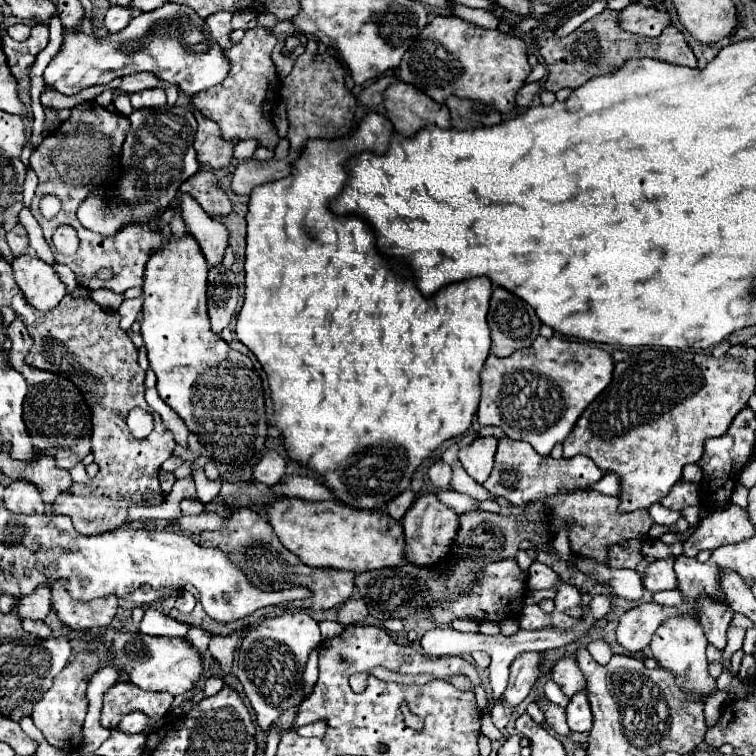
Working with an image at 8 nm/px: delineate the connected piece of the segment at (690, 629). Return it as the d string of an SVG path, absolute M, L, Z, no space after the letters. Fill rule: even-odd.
M687 614L667 618L667 622L663 622L659 626L659 630L655 632L655 636L651 640L653 658L663 668L671 670L677 676L677 684L689 694L689 698L693 698L697 694L703 694L707 698L715 690L715 680L707 672L705 648L707 648L707 638L705 638L703 626L695 618L691 618Z

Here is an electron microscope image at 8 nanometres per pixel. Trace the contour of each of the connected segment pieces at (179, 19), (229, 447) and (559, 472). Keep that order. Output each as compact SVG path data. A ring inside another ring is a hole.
M167 2L161 8L145 12L131 20L121 32L109 38L95 38L83 32L65 34L59 54L49 62L43 72L45 84L61 94L73 96L83 88L95 84L107 84L117 76L127 76L133 72L153 72L169 84L181 86L181 90L191 96L195 92L217 86L227 76L229 64L223 58L219 44L209 38L205 20L201 20L195 10ZM189 32L199 34L189 34ZM187 36L187 38L183 38Z
M187 234L181 240L169 240L161 246L145 266L143 276L143 314L141 338L147 348L149 366L157 376L157 392L161 400L171 406L187 428L199 436L205 446L211 446L217 454L229 454L231 458L241 458L241 454L255 454L255 450L265 450L267 440L267 414L265 414L265 392L263 382L253 368L249 356L233 350L221 336L209 330L207 314L207 270L209 264L201 254L197 242Z
M501 438L501 450L495 454L495 466L491 476L487 478L485 486L489 492L507 498L511 504L523 504L533 500L543 500L549 496L569 494L571 490L585 490L591 488L599 478L607 472L595 466L595 462L587 456L573 456L553 460L551 456L539 456L527 442L517 442L511 438Z

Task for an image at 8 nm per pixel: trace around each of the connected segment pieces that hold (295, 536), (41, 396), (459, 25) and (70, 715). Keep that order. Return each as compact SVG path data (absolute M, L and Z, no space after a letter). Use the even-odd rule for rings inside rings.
M285 498L281 502L269 504L269 524L273 526L281 544L297 554L303 564L313 568L329 566L337 570L367 572L385 566L399 566L401 562L405 562L403 528L385 510L351 510L341 502L305 502L299 498Z
M19 318L9 324L7 334L13 340L11 362L25 376L29 384L29 392L25 396L25 406L23 406L23 420L33 440L33 446L41 454L51 454L57 460L57 466L71 470L91 452L91 410L81 390L77 390L77 386L69 378L27 366L23 362L23 358L31 350L31 336Z
M435 16L395 70L399 80L423 90L439 104L445 104L451 96L473 98L493 106L501 114L515 108L515 96L523 88L529 72L527 46L521 38L473 26L457 16Z
M79 652L63 668L63 672L55 678L53 686L45 692L45 696L33 708L31 718L33 718L35 726L43 732L47 742L55 748L77 750L79 744L81 744L81 728L83 728L83 720L85 720L85 714L87 714L87 698L85 698L87 682L85 682L85 678L93 668L93 658L97 658L97 654Z

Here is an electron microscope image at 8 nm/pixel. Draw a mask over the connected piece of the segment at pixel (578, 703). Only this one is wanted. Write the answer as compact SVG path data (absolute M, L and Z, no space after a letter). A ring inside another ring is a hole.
M585 692L571 696L565 712L567 712L567 724L573 732L589 732L591 730L593 716L591 716Z

